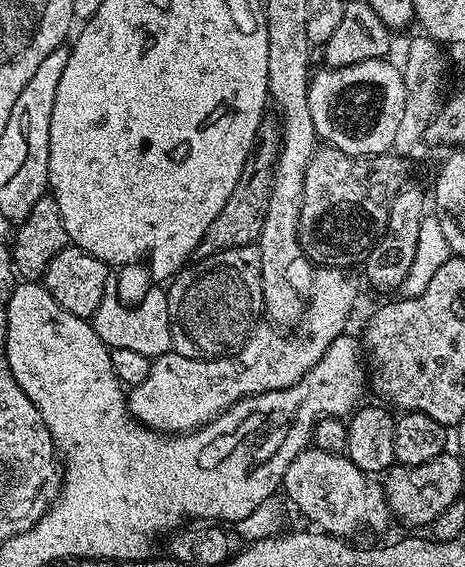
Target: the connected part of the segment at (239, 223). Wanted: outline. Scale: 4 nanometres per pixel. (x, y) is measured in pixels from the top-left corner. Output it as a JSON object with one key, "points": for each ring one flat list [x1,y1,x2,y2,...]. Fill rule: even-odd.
{"points":[[263,120,258,128,258,139,254,149,244,165,244,171,228,197,221,213,216,215,211,226,205,231,204,239,194,249,194,257,202,260,208,255,231,249,234,246,249,245,257,242,263,229,264,217,267,214,268,199,271,197,271,183,274,179,274,167,278,161,278,151,281,145,281,132,277,120]]}

